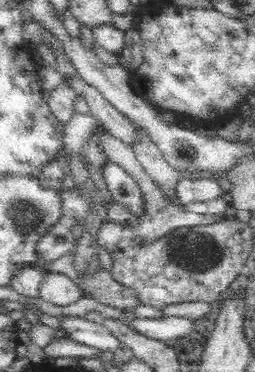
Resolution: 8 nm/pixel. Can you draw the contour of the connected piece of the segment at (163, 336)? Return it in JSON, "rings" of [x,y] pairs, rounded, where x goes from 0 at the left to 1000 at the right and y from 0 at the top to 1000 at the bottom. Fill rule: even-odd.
{"rings":[[[635,847],[624,855],[549,855],[533,852],[525,860],[510,860],[498,871],[502,879],[525,884],[525,890],[541,892],[541,898],[557,895],[557,901],[612,911],[612,914],[671,914],[675,909],[710,909],[722,906],[722,898],[737,901],[753,890],[753,858],[729,858],[714,852],[663,852]]]}

